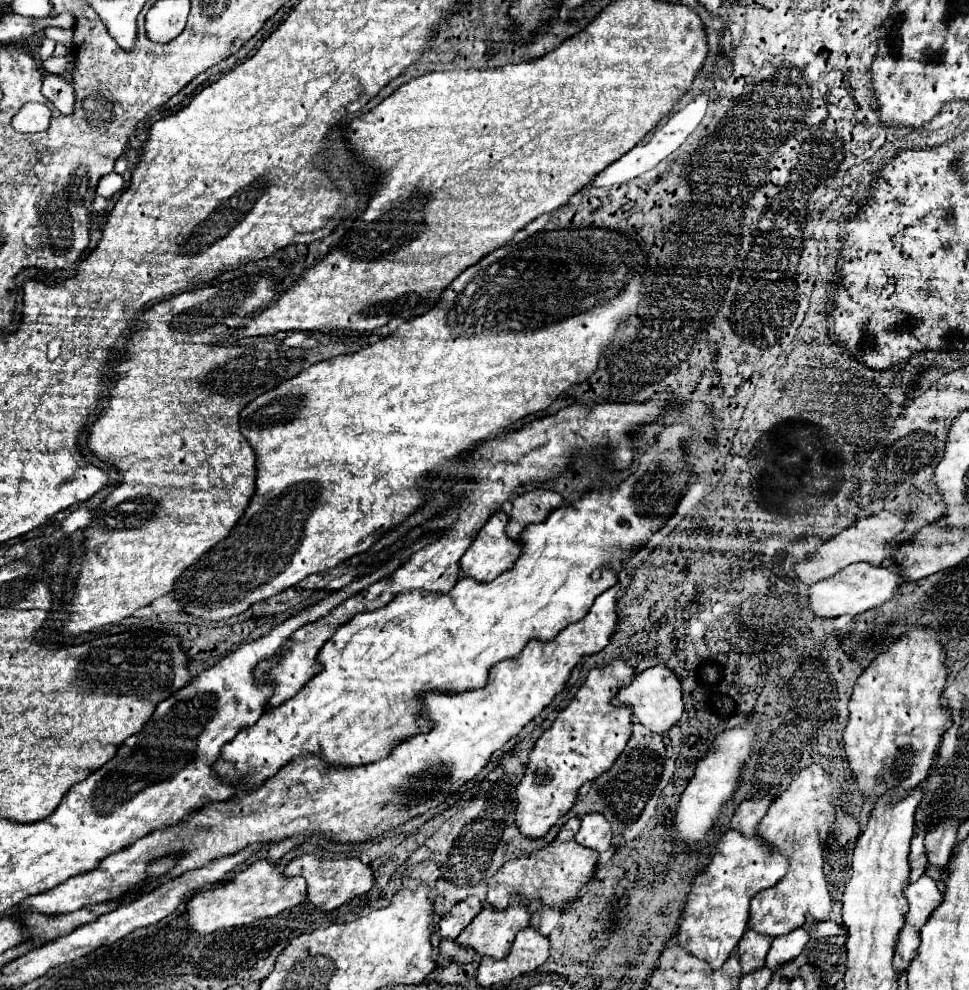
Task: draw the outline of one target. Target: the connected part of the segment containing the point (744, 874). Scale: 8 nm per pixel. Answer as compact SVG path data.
M735 829L725 831L711 863L693 883L687 905L679 919L679 945L695 957L707 961L713 969L719 969L747 931L749 901L759 891L769 889L783 879L787 867L787 857L779 851L779 847L771 847L771 843L763 841L763 837L745 837Z

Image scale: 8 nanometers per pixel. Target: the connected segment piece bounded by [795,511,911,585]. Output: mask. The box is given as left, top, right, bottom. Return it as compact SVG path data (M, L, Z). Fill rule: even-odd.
M879 511L877 515L857 519L849 529L845 529L839 535L831 537L821 549L817 549L805 561L797 563L795 565L797 577L803 583L813 585L817 581L823 581L823 579L839 573L843 567L847 567L851 563L859 563L859 561L865 561L865 563L871 563L871 565L883 563L885 559L889 559L893 555L891 553L891 541L893 541L895 535L899 535L905 529L909 517L911 515L891 515L889 511Z

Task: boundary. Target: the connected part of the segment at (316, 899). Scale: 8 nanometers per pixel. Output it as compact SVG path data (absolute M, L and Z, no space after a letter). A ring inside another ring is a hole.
M301 855L295 857L287 867L285 867L285 875L303 875L307 879L307 897L309 901L323 911L331 911L341 907L343 903L347 903L353 897L359 897L363 893L367 893L373 887L373 869L365 863L361 863L359 857L347 857L347 859L321 859L317 855Z

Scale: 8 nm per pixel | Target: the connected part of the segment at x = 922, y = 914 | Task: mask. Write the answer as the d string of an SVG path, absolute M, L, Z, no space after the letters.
M921 875L917 881L909 883L903 891L909 901L909 911L907 911L905 919L913 927L921 929L925 925L927 917L931 915L931 911L943 901L941 891L939 891L937 883L927 875Z

